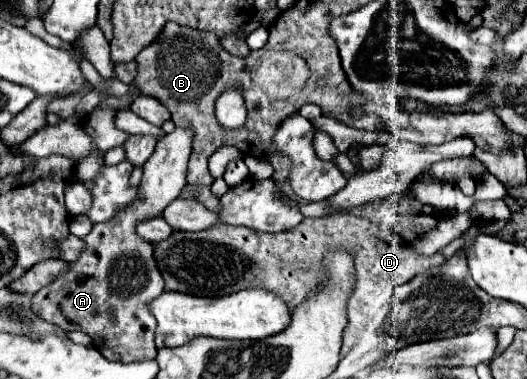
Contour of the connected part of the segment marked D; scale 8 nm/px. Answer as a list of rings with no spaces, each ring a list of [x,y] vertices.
[[[345,212],[331,218],[303,218],[303,222],[293,230],[277,234],[265,234],[243,226],[227,226],[221,222],[201,232],[173,232],[173,236],[155,244],[155,260],[165,278],[165,290],[169,292],[227,296],[245,288],[269,288],[271,292],[277,292],[277,296],[285,298],[289,310],[293,310],[301,304],[301,300],[305,300],[305,294],[313,292],[323,282],[321,260],[323,254],[335,246],[355,252],[357,270],[357,282],[347,302],[349,324],[343,332],[341,356],[355,346],[377,310],[389,302],[395,286],[411,280],[417,272],[443,264],[445,260],[443,254],[435,254],[431,258],[419,256],[407,242],[401,244],[395,236],[385,242],[383,232],[373,222]]]

